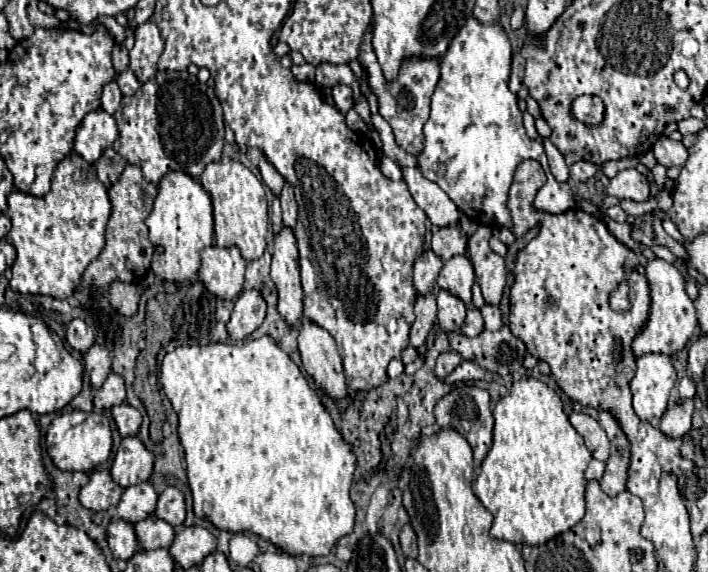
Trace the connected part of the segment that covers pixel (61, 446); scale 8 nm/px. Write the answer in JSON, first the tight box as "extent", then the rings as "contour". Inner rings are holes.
{"extent":[46,410,112,472],"contour":[[[70,410],[58,414],[48,432],[46,432],[46,452],[52,458],[54,466],[68,472],[92,472],[98,464],[102,464],[112,450],[112,434],[110,422],[98,412],[80,412]]]}

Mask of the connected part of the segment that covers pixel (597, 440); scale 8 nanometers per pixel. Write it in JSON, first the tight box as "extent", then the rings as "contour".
{"extent":[568,412,610,462],"contour":[[[572,412],[568,416],[568,420],[582,434],[582,438],[586,440],[586,446],[592,452],[592,456],[602,460],[602,462],[606,462],[608,460],[608,446],[610,446],[610,442],[606,438],[604,428],[592,416],[582,414],[582,412]]]}

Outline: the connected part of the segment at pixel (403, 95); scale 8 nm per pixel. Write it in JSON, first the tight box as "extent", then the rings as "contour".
{"extent":[358,30,440,156],"contour":[[[368,30],[368,34],[364,34],[364,42],[362,42],[358,60],[368,70],[370,86],[372,86],[374,94],[378,96],[378,102],[380,102],[380,116],[392,126],[392,132],[396,136],[398,146],[416,156],[420,152],[420,146],[424,146],[422,126],[430,114],[430,96],[432,96],[436,82],[440,78],[440,62],[438,60],[422,60],[422,58],[404,60],[398,78],[394,82],[388,82],[384,78],[378,62],[376,62],[376,54],[372,52],[370,40],[372,40],[372,30]]]}

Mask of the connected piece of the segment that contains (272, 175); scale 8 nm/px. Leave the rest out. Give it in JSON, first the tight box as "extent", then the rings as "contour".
{"extent":[260,156,284,196],"contour":[[[264,156],[260,158],[260,174],[262,174],[262,180],[264,184],[270,188],[270,192],[274,196],[280,196],[282,192],[282,186],[284,186],[284,178],[280,178],[280,174],[276,174],[276,170],[272,170],[272,166],[268,166],[268,162],[264,162]]]}

